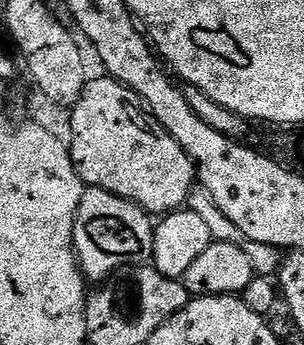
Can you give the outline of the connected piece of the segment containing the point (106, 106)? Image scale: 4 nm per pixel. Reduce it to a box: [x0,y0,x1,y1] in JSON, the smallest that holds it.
[69,74,197,214]

